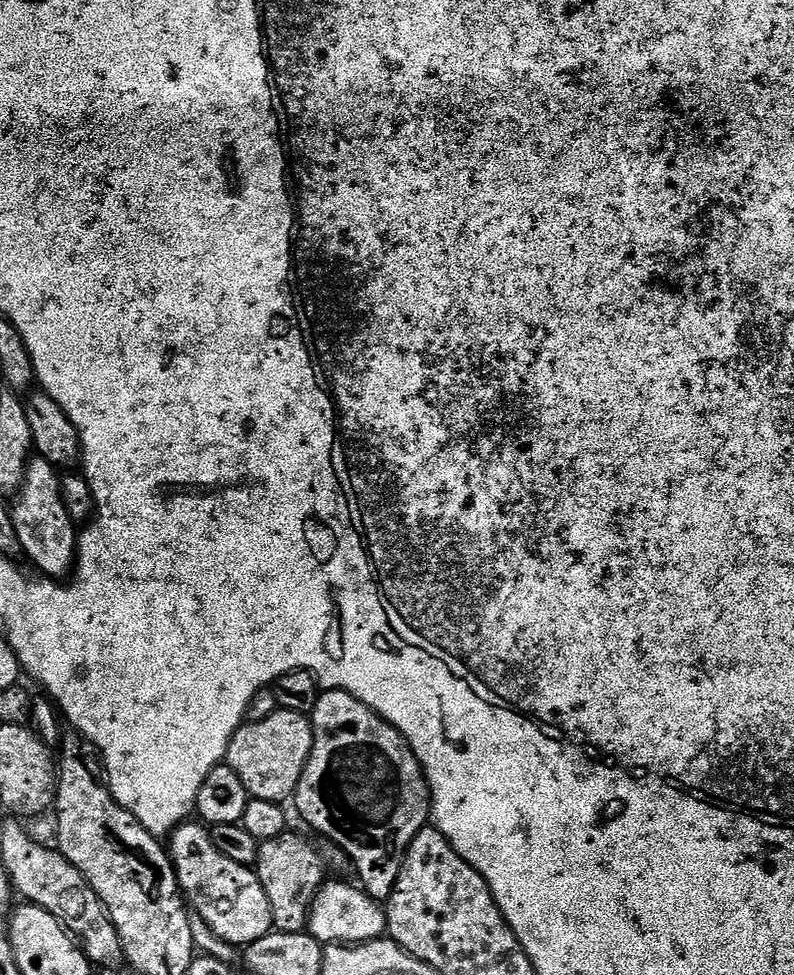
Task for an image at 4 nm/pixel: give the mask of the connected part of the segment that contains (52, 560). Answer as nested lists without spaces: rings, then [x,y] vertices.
[[[39,454],[33,455],[26,466],[20,490],[15,493],[13,500],[16,501],[11,501],[10,504],[14,530],[17,531],[18,542],[21,543],[21,553],[32,559],[37,573],[48,578],[67,577],[76,563],[78,528],[66,510],[64,495],[60,490],[61,483],[62,476],[58,469]]]

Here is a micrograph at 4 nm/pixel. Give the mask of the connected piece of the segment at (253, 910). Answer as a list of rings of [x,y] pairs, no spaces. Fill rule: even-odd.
[[[185,822],[172,832],[166,847],[176,871],[176,882],[185,901],[202,914],[203,921],[214,934],[235,946],[247,946],[273,931],[270,902],[262,882],[252,868],[226,858],[214,846],[211,831],[203,823]]]

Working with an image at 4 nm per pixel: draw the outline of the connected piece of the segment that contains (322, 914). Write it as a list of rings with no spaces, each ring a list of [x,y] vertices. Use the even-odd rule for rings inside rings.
[[[329,879],[318,890],[308,915],[306,931],[319,944],[365,944],[371,940],[379,940],[387,933],[388,917],[385,909],[381,905],[379,908],[376,905],[379,903],[369,896],[363,887],[353,884]]]

